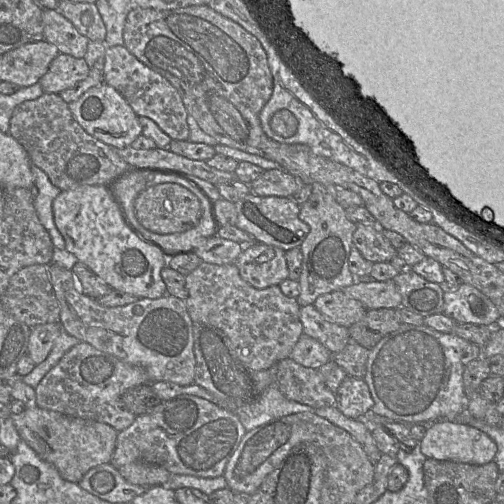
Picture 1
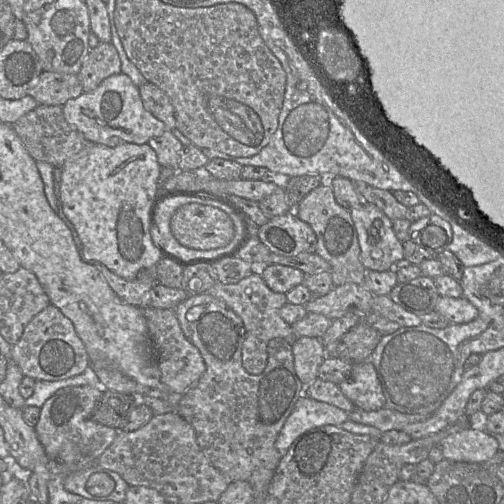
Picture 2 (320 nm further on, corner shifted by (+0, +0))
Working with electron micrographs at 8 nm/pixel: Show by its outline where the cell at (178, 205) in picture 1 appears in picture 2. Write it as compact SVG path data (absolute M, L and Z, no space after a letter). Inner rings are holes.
M189 203L181 206L171 220L177 241L197 250L211 250L226 246L234 237L234 223L218 208Z

